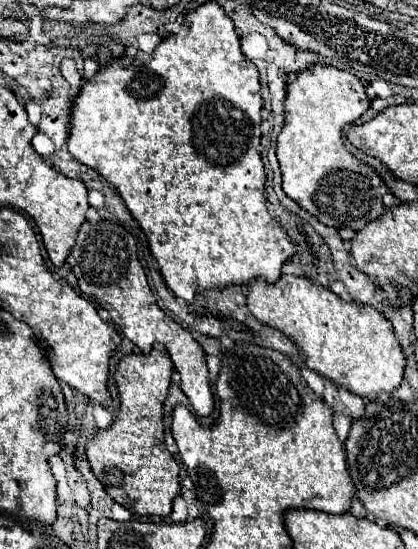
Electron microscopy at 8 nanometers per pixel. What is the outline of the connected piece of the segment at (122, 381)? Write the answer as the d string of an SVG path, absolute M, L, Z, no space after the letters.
M155 343L149 353L129 353L123 355L123 359L117 365L115 371L115 383L119 389L119 401L121 407L111 423L109 429L99 429L89 441L87 441L87 461L95 473L95 477L103 483L105 491L129 509L133 515L157 515L167 517L171 513L171 503L179 495L179 465L171 457L171 453L163 445L163 401L167 399L167 389L171 383L173 363L169 359L167 349L161 343Z

